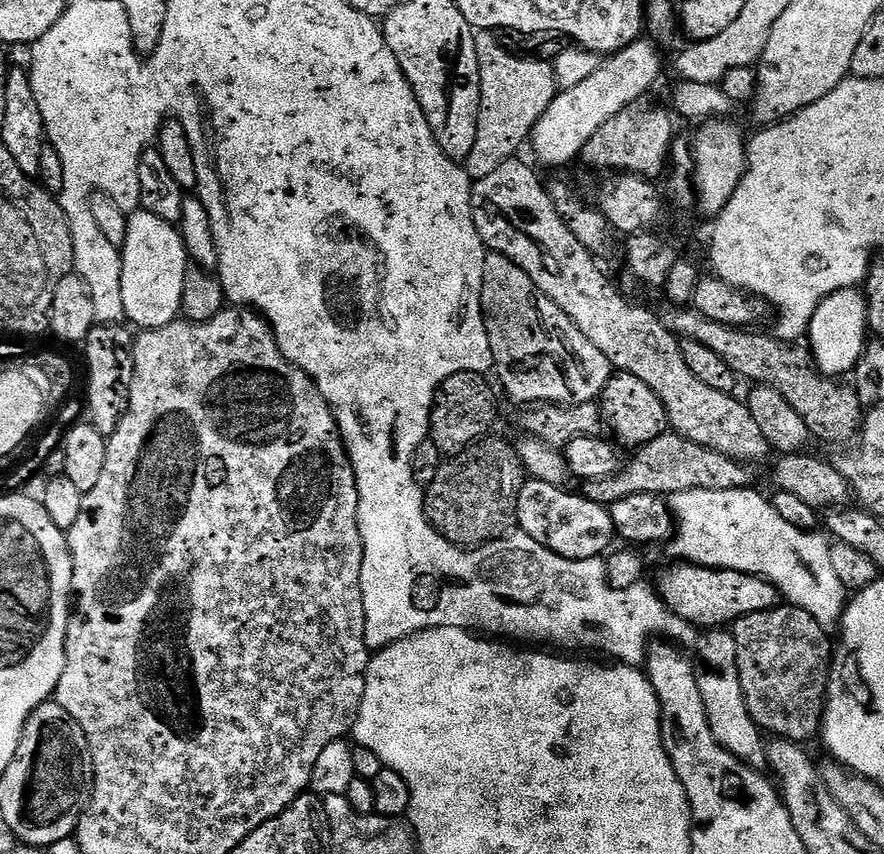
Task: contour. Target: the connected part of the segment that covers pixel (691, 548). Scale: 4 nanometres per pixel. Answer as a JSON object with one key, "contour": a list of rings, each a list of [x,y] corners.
{"contour":[[[755,487],[738,490],[686,490],[676,492],[670,498],[670,507],[674,517],[674,535],[670,541],[673,557],[703,568],[725,568],[735,572],[745,572],[751,576],[760,576],[775,584],[776,591],[794,608],[806,610],[826,630],[839,625],[846,607],[846,589],[830,563],[832,544],[827,535],[819,531],[803,532],[798,526],[790,526],[782,514],[772,507],[769,497],[756,492]]]}

